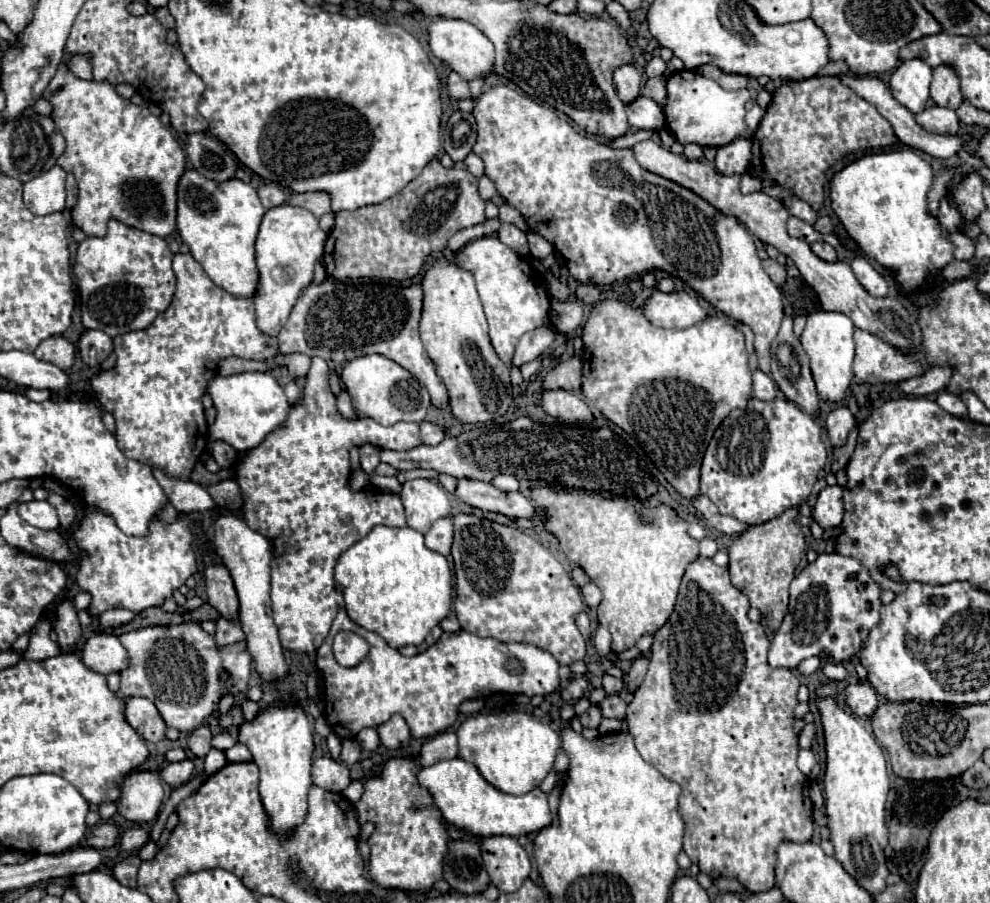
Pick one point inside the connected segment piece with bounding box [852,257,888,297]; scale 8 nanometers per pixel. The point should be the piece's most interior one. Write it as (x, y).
(870, 279)

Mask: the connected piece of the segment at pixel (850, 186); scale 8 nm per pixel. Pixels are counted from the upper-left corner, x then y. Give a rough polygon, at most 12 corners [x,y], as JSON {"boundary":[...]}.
{"boundary":[[912,149],[836,173],[832,209],[906,293],[950,261],[964,225],[936,217],[932,165]]}

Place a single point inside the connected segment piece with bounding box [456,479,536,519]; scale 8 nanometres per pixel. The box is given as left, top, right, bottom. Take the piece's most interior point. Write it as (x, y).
(482, 495)

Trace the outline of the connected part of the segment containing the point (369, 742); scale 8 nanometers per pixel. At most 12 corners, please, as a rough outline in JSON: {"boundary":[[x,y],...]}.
{"boundary":[[362,729],[356,735],[360,747],[374,753],[380,745],[376,729]]}

